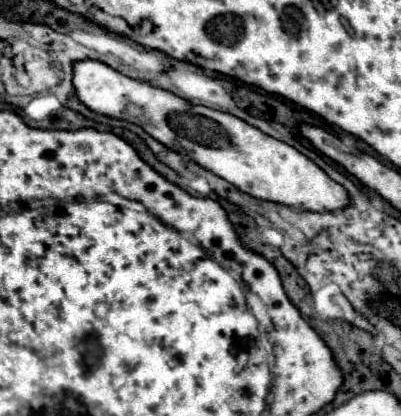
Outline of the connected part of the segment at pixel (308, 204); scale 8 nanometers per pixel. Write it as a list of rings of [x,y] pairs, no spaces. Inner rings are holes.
[[[98,60],[74,64],[74,88],[80,102],[84,102],[90,110],[142,126],[152,138],[170,150],[184,150],[196,164],[224,178],[240,192],[308,212],[336,212],[348,206],[348,192],[344,186],[332,182],[332,178],[324,174],[316,162],[286,142],[260,132],[232,114],[190,104],[188,100],[162,88],[154,88],[148,82],[118,74]]]

